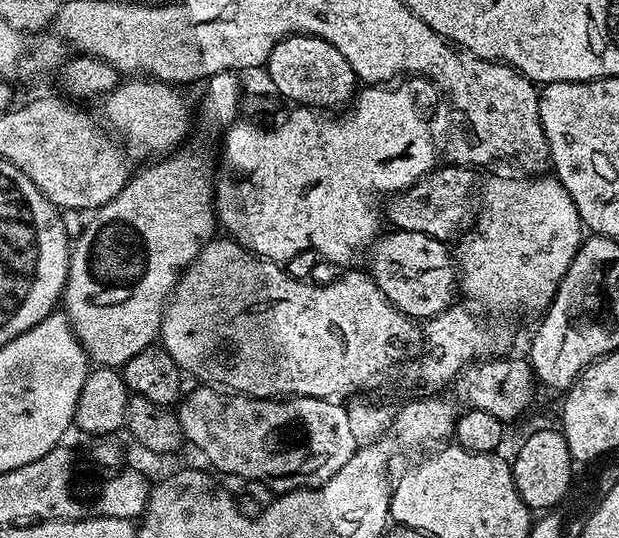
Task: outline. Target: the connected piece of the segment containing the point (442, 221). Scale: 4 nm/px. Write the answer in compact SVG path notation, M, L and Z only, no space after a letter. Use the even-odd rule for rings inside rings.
M441 165L425 178L420 178L410 189L401 190L400 193L391 195L387 199L387 221L389 218L395 229L422 232L445 244L459 239L463 235L460 233L464 229L467 231L473 225L474 215L478 210L478 202L474 197L478 190L476 174L477 171L470 166ZM472 193L474 193L473 198Z

